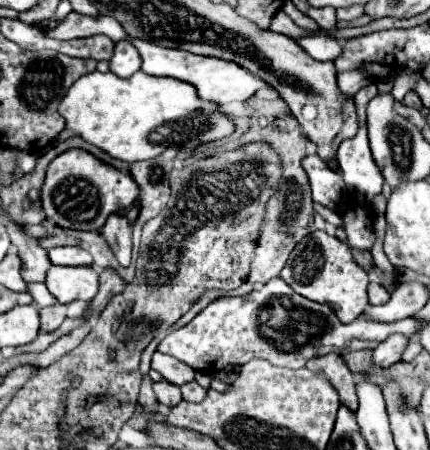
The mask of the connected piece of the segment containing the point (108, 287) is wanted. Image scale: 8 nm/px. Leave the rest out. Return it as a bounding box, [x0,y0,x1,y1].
[89,267,127,315]

